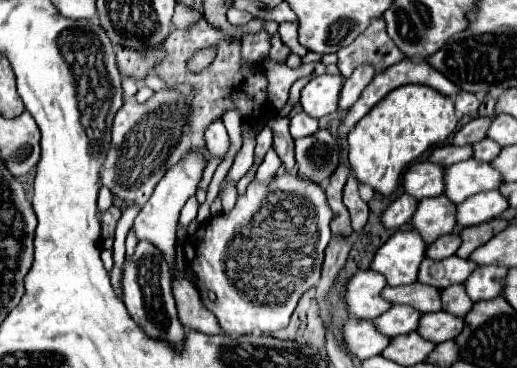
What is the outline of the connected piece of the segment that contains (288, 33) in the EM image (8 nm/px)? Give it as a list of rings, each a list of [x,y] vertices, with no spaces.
[[[289,22],[279,24],[279,36],[281,36],[283,44],[289,46],[289,50],[291,50],[293,54],[297,54],[297,56],[301,56],[301,58],[307,54],[307,48],[301,46],[299,40],[297,40],[297,24],[295,24],[295,22],[293,22],[293,24],[289,24]]]

